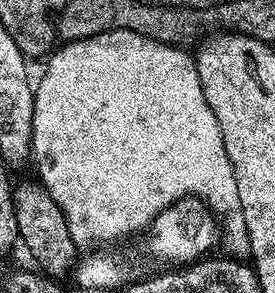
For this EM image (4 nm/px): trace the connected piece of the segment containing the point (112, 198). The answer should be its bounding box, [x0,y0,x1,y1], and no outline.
[31,29,248,251]

